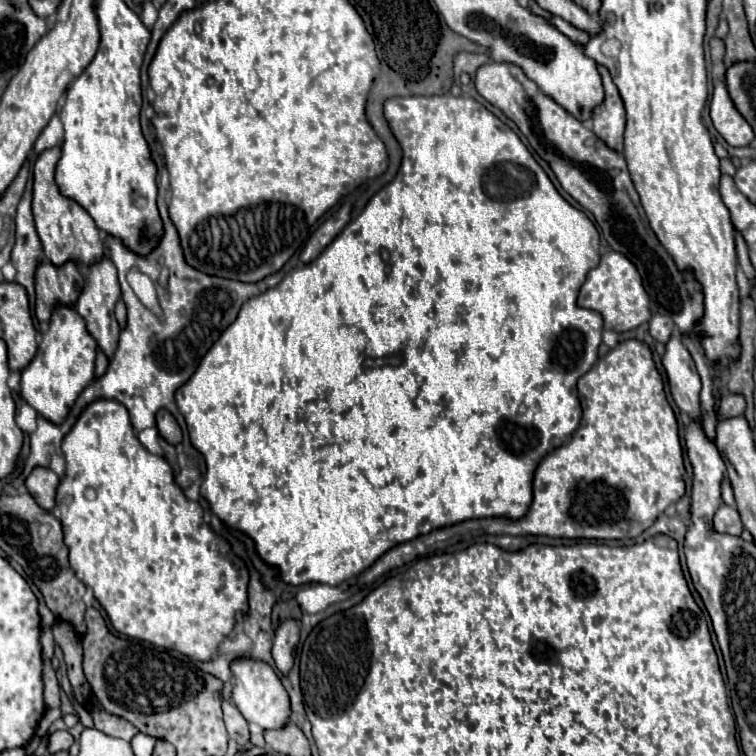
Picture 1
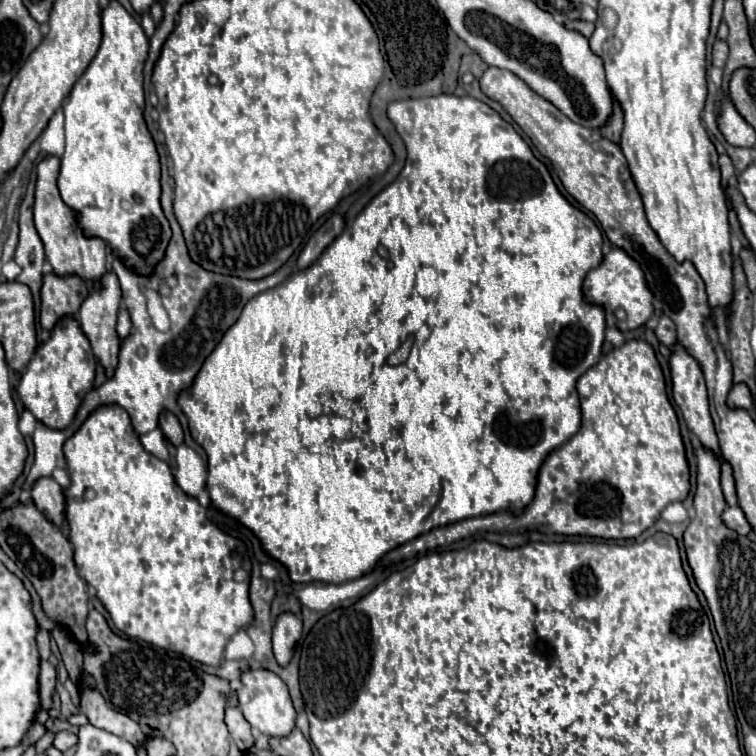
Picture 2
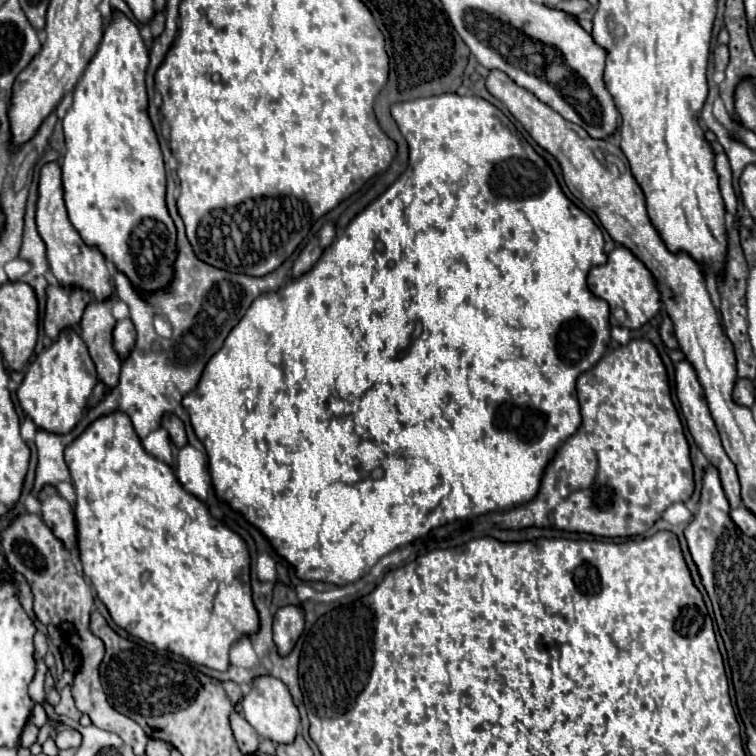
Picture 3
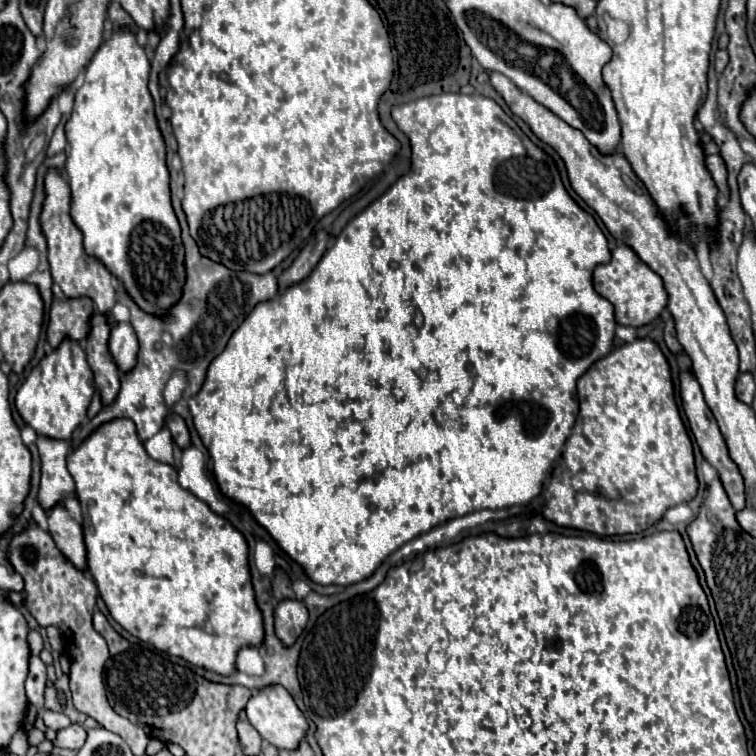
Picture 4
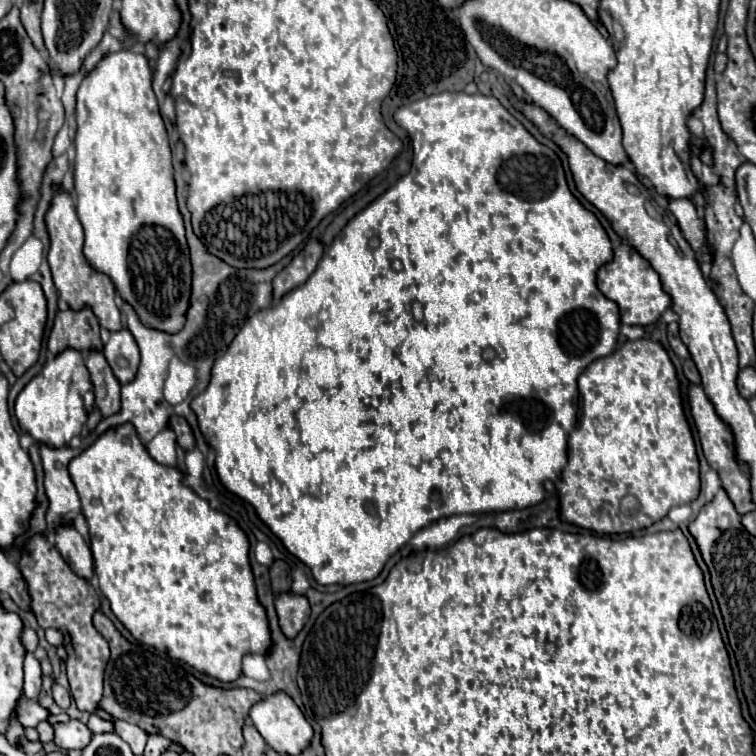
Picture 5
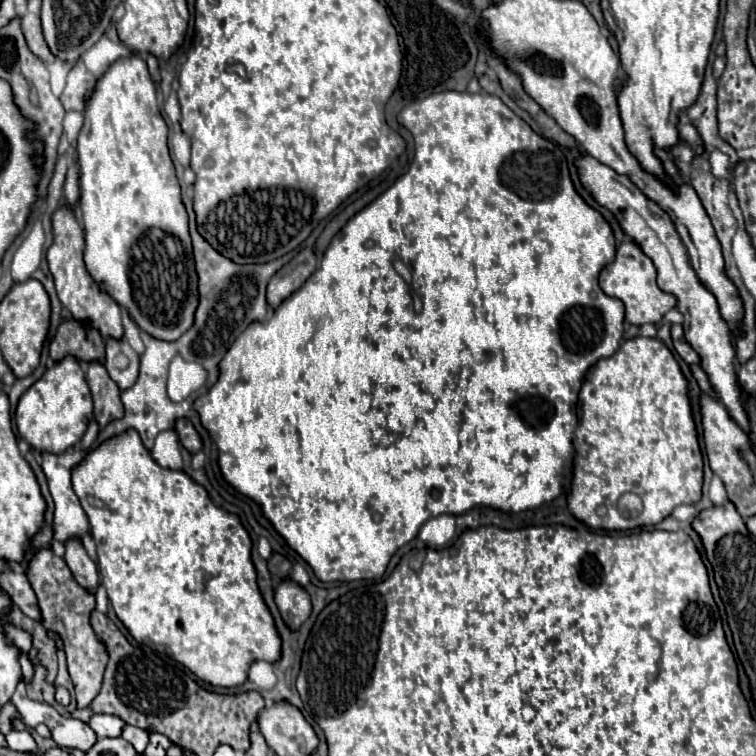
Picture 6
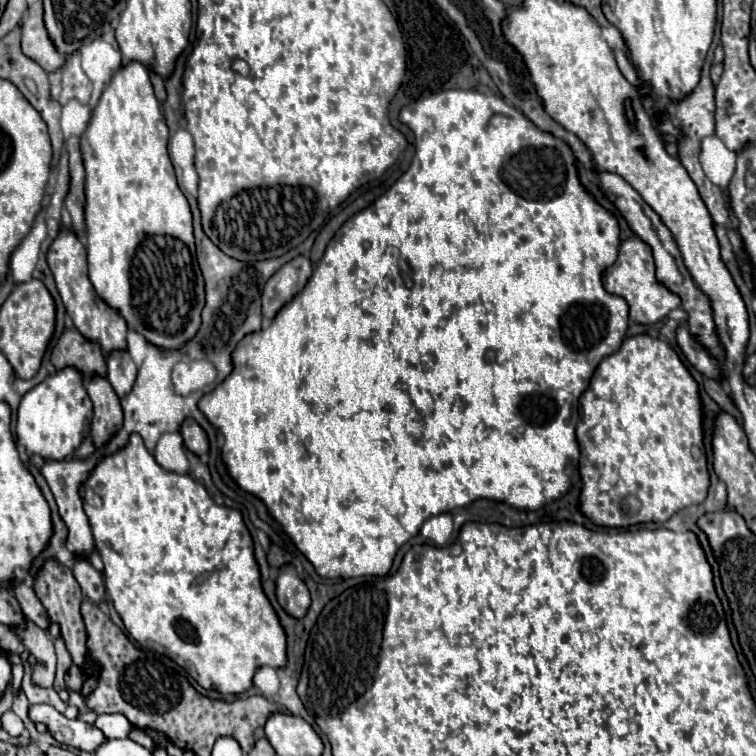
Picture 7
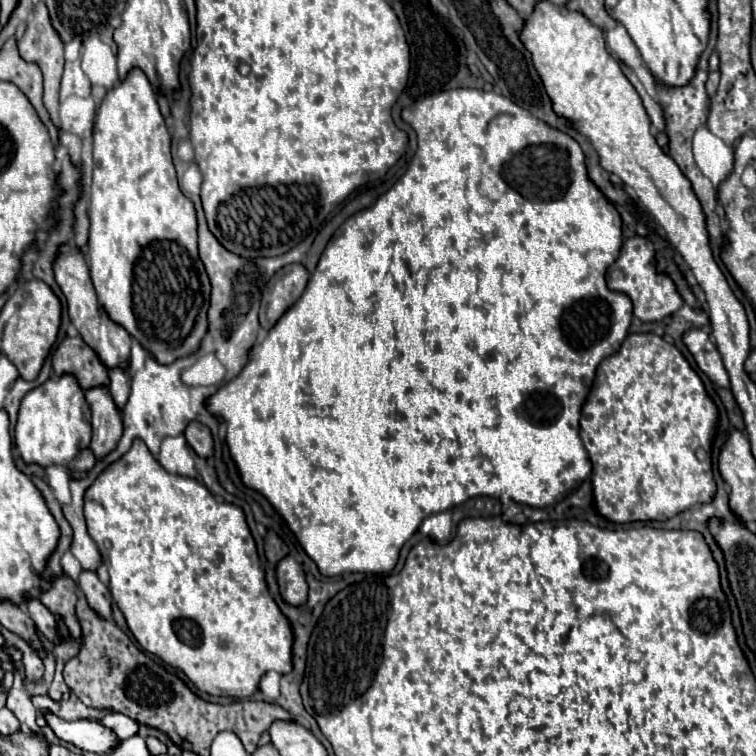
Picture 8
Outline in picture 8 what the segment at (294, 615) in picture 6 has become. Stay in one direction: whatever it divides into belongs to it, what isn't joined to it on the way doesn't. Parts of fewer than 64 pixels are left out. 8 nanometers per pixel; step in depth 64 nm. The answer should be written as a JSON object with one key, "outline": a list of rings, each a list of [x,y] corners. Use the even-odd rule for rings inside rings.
{"outline":[[[284,556],[276,566],[276,576],[280,584],[282,598],[288,604],[304,604],[308,596],[308,584],[302,566],[292,558]]]}

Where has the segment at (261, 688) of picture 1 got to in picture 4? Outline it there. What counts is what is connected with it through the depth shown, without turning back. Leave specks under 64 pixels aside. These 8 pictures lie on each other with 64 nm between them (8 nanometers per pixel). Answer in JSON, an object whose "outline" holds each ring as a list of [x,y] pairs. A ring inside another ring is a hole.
{"outline":[[[268,686],[268,688],[260,690],[258,694],[254,694],[248,700],[246,716],[248,716],[250,724],[258,730],[258,734],[266,742],[276,746],[278,750],[282,750],[282,748],[284,750],[296,750],[300,740],[306,736],[306,730],[308,730],[308,722],[304,718],[304,714],[300,712],[294,698],[288,694],[288,690],[284,686]]]}

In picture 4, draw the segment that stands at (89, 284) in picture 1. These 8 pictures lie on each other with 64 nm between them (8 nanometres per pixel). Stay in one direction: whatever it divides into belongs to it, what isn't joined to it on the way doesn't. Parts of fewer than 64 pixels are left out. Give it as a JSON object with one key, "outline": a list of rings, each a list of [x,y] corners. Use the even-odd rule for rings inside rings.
{"outline":[[[96,314],[92,318],[90,336],[86,344],[82,344],[88,364],[94,372],[94,382],[96,390],[100,392],[102,406],[110,406],[120,390],[120,372],[108,352],[108,336],[110,336],[110,326],[106,318],[102,314]]]}

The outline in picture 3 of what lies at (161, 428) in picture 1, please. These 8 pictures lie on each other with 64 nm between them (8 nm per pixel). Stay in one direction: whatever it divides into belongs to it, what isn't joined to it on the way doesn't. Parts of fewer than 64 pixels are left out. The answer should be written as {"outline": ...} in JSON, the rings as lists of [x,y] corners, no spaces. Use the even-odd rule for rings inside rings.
{"outline":[[[166,414],[166,416],[162,418],[162,428],[166,428],[166,430],[168,430],[168,434],[170,434],[172,442],[174,442],[178,448],[182,448],[182,446],[186,446],[186,444],[188,444],[184,424],[182,424],[182,420],[180,420],[176,414]]]}

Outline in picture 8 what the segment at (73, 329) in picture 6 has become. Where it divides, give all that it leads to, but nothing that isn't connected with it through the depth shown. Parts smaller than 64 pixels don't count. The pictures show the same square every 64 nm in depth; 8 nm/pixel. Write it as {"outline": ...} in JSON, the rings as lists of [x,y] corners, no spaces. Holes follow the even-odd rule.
{"outline":[[[66,338],[52,356],[52,366],[56,376],[70,374],[78,380],[82,390],[96,386],[108,386],[108,370],[98,360],[96,352],[80,338]]]}

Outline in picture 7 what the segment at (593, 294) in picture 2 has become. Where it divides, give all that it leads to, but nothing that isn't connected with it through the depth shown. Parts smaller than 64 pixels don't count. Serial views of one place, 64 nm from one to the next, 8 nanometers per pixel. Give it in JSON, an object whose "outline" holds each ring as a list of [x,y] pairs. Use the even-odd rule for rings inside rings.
{"outline":[[[638,236],[622,242],[618,260],[604,272],[604,288],[610,294],[622,296],[628,302],[630,320],[634,320],[638,324],[654,324],[654,322],[662,320],[670,310],[680,306],[680,298],[676,294],[672,294],[664,284],[656,282],[652,252],[650,252],[648,244],[642,242]]]}

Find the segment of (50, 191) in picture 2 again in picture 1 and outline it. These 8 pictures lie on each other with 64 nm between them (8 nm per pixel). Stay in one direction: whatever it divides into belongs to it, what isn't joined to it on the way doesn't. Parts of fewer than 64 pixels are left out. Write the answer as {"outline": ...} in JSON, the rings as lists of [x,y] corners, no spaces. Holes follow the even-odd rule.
{"outline":[[[50,148],[40,154],[40,158],[34,164],[34,200],[32,200],[32,214],[36,222],[38,236],[42,240],[44,256],[54,264],[62,266],[66,262],[76,262],[82,266],[92,266],[102,260],[104,256],[104,242],[100,238],[100,232],[94,226],[94,220],[90,220],[88,212],[78,206],[74,200],[60,194],[54,172],[56,164],[60,160],[60,148]]]}

